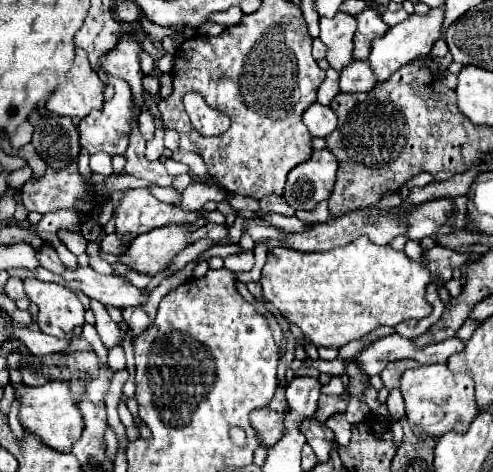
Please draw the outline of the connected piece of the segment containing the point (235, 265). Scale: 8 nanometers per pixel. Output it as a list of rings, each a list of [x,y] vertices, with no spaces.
[[[240,250],[232,256],[228,256],[224,260],[224,266],[232,272],[244,272],[244,270],[252,270],[254,268],[254,254],[252,250]]]

